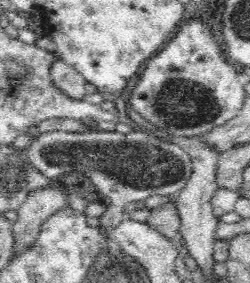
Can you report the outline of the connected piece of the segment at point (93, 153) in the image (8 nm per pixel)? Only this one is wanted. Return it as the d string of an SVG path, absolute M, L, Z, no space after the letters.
M96 129L44 132L39 133L30 146L20 151L24 159L28 159L32 166L51 180L69 169L88 176L107 202L106 211L96 220L102 224L103 231L115 227L121 221L129 202L146 200L154 194L175 197L186 186L193 171L190 155L182 148L168 141L160 141L148 135L144 129L127 134Z

